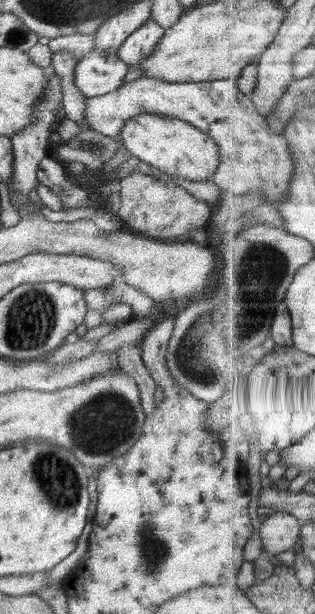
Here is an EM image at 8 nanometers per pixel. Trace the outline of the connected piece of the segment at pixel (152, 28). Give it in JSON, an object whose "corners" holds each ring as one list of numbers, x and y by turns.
{"corners":[[150,17,142,26,129,34,128,38,124,39,117,50,117,55,130,68,136,67,141,60,152,54,164,31,165,28]]}

